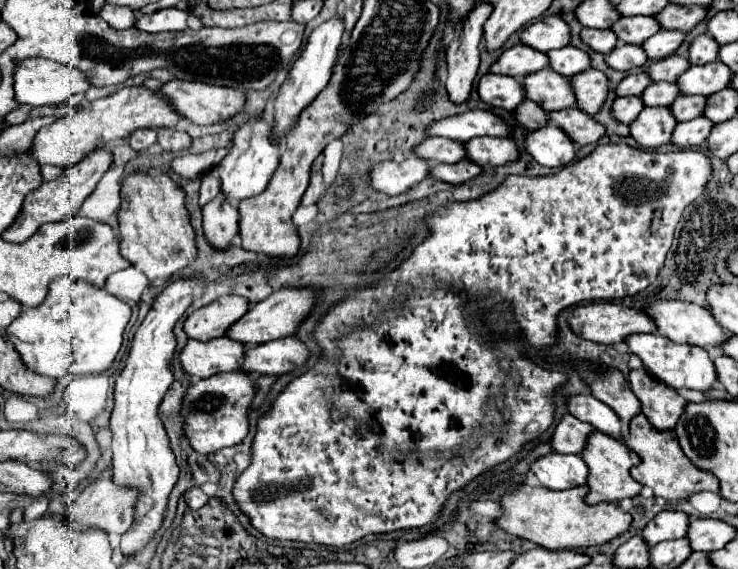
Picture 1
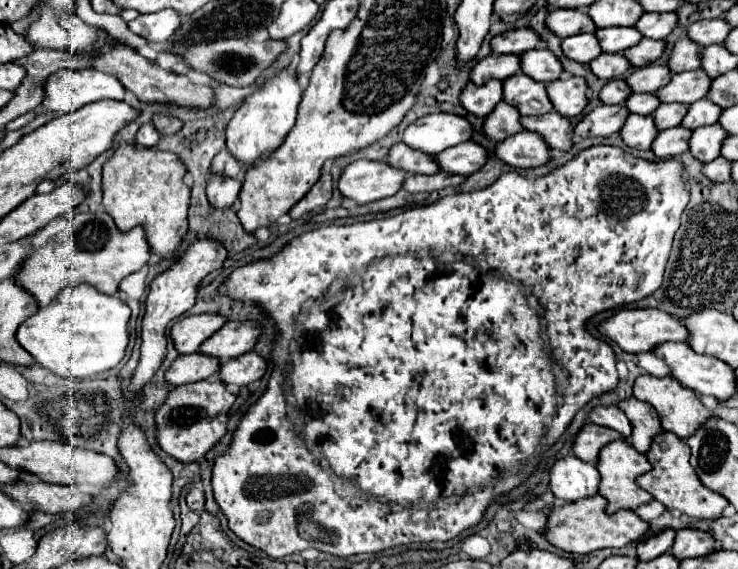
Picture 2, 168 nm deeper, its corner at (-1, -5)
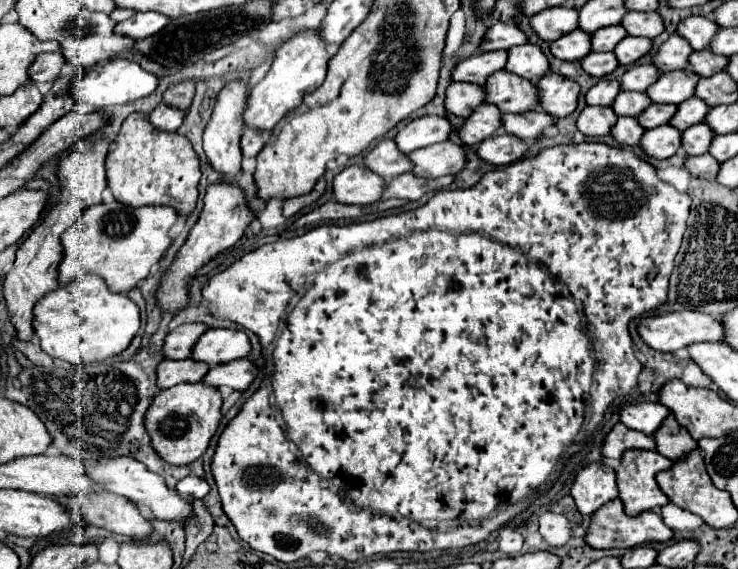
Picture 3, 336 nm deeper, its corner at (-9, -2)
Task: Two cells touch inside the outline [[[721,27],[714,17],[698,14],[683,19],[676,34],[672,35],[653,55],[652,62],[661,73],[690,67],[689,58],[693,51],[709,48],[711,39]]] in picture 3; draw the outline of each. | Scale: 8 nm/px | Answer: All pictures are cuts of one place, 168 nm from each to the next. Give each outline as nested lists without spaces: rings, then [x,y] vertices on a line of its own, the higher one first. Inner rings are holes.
[[[698,14],[683,19],[678,25],[676,34],[687,39],[694,51],[701,51],[701,49],[709,48],[711,39],[714,39],[719,29],[721,27],[716,24],[714,17]]]
[[[674,34],[660,46],[658,52],[653,55],[652,62],[661,73],[668,73],[690,67],[689,58],[694,49],[688,44],[687,39]]]

